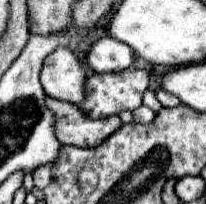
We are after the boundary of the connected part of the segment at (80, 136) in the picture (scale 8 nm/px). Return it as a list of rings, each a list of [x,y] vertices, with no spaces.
[[[51,96],[45,98],[45,104],[55,114],[55,134],[61,144],[93,148],[99,146],[121,126],[119,116],[93,120],[87,118],[77,104],[55,100]]]

